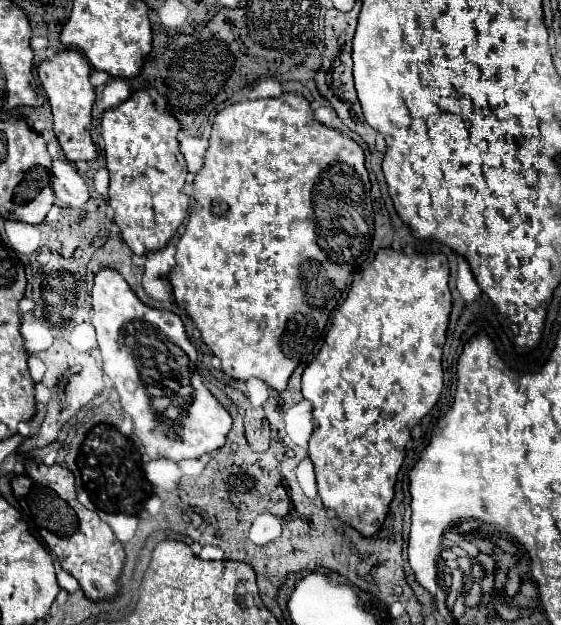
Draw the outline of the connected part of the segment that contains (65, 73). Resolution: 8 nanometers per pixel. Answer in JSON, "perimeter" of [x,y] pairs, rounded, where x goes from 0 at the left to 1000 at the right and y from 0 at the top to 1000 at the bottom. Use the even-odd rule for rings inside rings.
{"perimeter":[[[111,80],[100,86],[96,96],[82,96],[68,109],[68,122],[75,131],[75,141],[86,150],[86,163],[96,186],[96,214],[103,221],[107,237],[118,246],[121,259],[164,259],[171,256],[175,243],[160,221],[160,202],[164,202],[164,166],[171,160],[160,134],[160,102],[143,83]]]}

